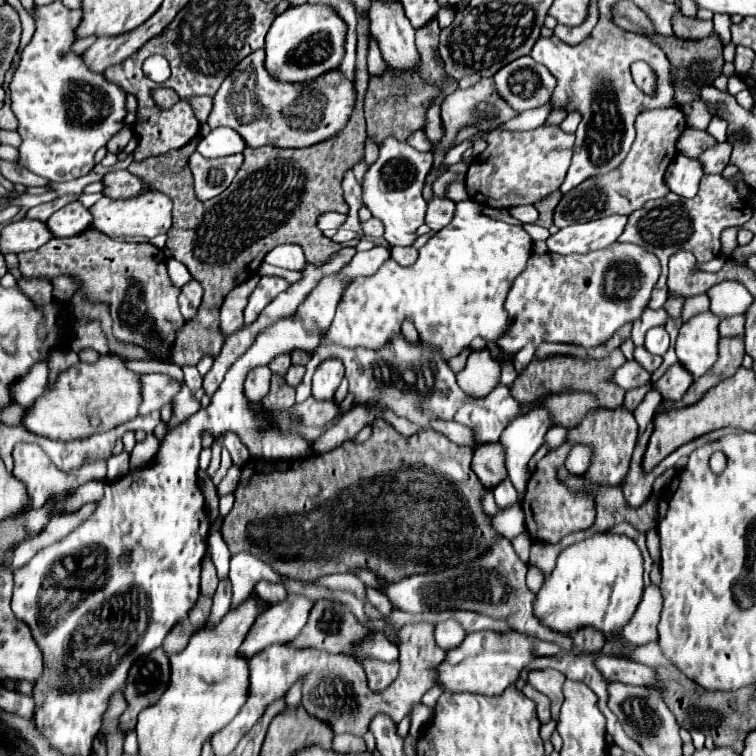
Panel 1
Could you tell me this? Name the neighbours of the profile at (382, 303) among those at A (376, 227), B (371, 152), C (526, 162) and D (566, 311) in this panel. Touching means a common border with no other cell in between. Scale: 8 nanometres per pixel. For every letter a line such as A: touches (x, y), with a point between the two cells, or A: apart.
A: apart
B: apart
C: touches (475, 202)
D: touches (506, 297)

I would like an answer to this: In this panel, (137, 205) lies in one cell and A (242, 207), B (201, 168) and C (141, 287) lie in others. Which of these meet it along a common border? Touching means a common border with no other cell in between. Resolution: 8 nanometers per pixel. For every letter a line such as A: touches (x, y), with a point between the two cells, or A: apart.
A: touches (171, 204)
B: apart
C: touches (104, 233)

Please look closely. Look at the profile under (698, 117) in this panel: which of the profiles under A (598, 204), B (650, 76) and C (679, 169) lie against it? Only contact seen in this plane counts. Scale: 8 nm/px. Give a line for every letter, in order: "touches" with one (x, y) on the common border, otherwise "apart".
A: touches (684, 117)
B: apart
C: apart

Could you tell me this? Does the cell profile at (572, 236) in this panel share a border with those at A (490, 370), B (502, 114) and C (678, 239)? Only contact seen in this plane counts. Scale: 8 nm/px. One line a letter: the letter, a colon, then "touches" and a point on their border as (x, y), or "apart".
A: apart
B: apart
C: touches (624, 229)

